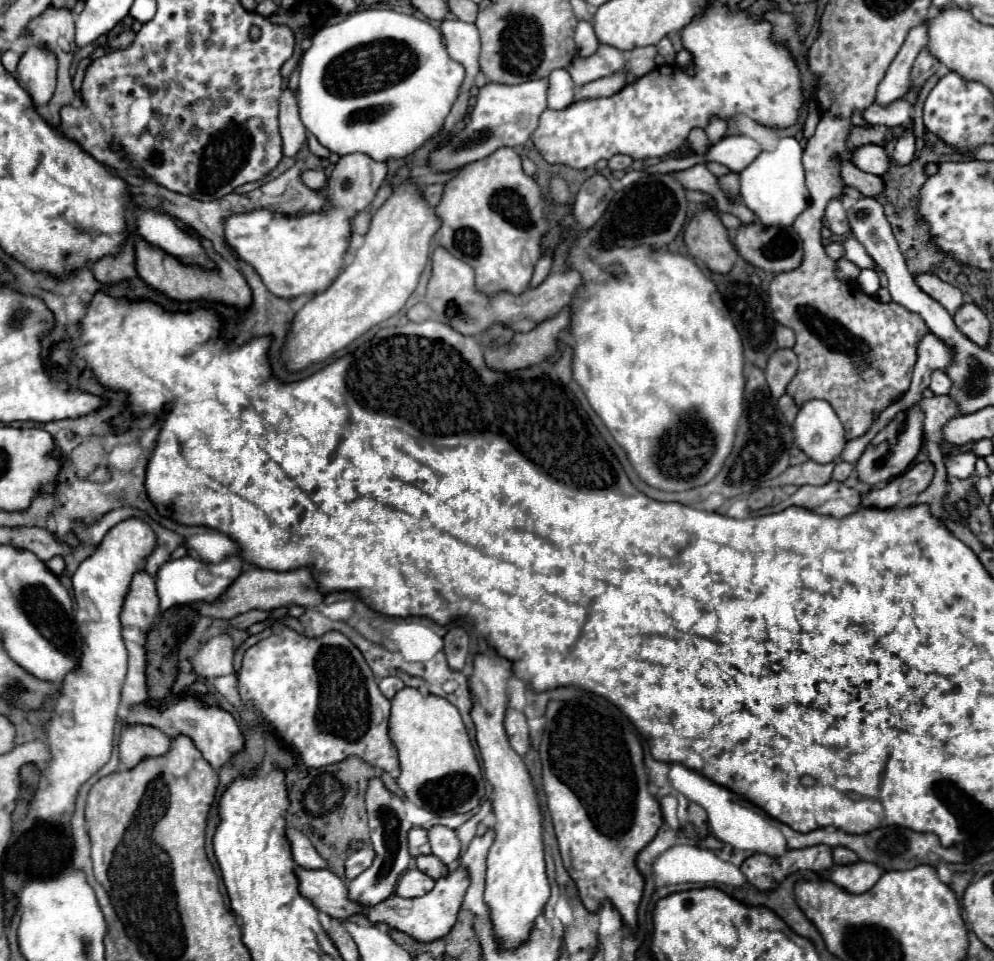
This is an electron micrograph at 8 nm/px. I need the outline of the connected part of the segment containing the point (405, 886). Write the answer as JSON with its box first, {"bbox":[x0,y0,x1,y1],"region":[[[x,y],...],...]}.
{"bbox":[397,868,435,898],"region":[[[409,868],[397,882],[397,896],[401,898],[417,898],[427,894],[435,886],[435,880],[431,880],[427,874],[423,874],[417,868]]]}

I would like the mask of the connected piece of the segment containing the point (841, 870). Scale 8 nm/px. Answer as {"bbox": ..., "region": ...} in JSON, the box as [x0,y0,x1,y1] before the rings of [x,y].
{"bbox":[829,862,883,894],"region":[[[853,862],[853,864],[837,864],[829,872],[829,878],[841,886],[847,892],[861,894],[867,892],[883,874],[883,868],[879,868],[873,862]]]}

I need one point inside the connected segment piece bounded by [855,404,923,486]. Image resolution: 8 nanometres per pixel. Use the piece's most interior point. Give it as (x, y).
(888, 455)

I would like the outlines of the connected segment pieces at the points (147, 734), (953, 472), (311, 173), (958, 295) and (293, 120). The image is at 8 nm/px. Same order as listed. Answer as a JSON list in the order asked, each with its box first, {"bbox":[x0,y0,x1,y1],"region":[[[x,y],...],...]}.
[{"bbox":[119,724,171,768],"region":[[[123,724],[119,740],[119,758],[123,768],[135,768],[145,758],[163,756],[171,746],[171,738],[155,726]]]},{"bbox":[945,452,975,478],"region":[[[965,452],[965,454],[949,454],[945,460],[947,476],[955,478],[969,478],[975,472],[975,454]]]},{"bbox":[303,170,327,190],"region":[[[305,170],[303,182],[313,190],[323,190],[327,184],[327,176],[323,174],[323,170]]]},{"bbox":[915,274,965,316],"region":[[[923,274],[923,276],[917,276],[915,280],[917,280],[917,286],[923,292],[927,292],[933,300],[937,300],[951,316],[965,304],[965,294],[959,288],[939,280],[937,276]]]},{"bbox":[279,88,307,156],"region":[[[285,88],[281,94],[281,108],[279,108],[279,128],[283,138],[283,154],[295,156],[303,142],[307,140],[307,130],[299,120],[299,106],[297,106],[297,92]]]}]

